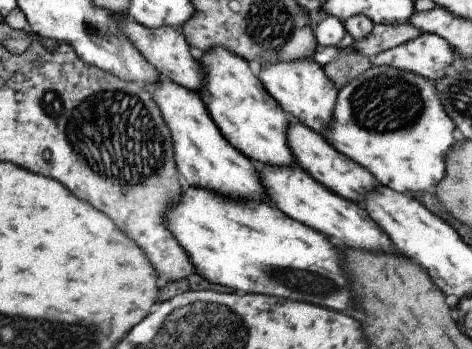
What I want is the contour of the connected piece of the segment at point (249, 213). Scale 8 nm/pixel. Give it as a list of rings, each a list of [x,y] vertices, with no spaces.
[[[188,186],[186,190],[182,190],[178,204],[174,204],[170,212],[166,212],[166,228],[188,254],[194,272],[214,284],[230,286],[242,294],[268,294],[268,296],[276,294],[290,300],[314,302],[318,306],[340,312],[352,306],[348,280],[340,268],[340,254],[334,250],[334,246],[322,234],[288,218],[286,214],[282,214],[278,208],[272,208],[266,201],[260,202],[254,199],[241,201],[225,197],[213,190]]]

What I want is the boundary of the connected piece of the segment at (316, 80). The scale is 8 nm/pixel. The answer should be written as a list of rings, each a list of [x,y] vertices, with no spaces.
[[[310,59],[295,61],[280,61],[262,66],[258,78],[270,96],[280,105],[280,108],[291,118],[300,121],[308,128],[322,133],[327,133],[329,122],[334,118],[335,104],[338,89],[326,76],[324,67]]]

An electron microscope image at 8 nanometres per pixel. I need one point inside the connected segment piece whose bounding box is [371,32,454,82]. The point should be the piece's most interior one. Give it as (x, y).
(428, 55)

